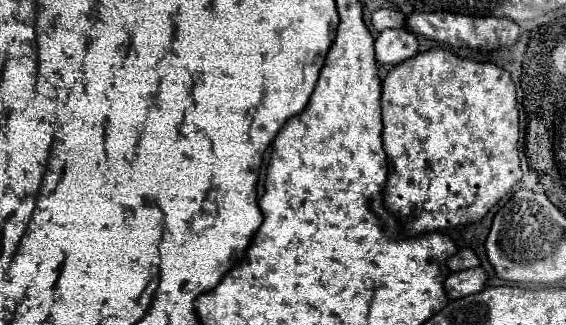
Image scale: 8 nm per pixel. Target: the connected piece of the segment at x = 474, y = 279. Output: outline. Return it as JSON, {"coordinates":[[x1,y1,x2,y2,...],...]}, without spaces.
{"coordinates":[[469,268,469,270,449,274,445,280,445,292,447,298,457,300,483,290,485,282,487,282,487,274,483,268]]}

